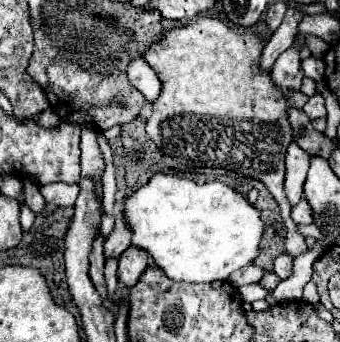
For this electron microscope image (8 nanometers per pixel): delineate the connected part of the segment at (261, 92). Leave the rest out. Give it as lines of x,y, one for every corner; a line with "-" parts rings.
201,16
191,20
185,26
167,30
159,42
153,42
145,50
145,62
157,72
161,80
161,94
151,104
153,114
145,122
147,136
157,144
157,148
165,154
175,158
183,166
213,166
213,168
227,168
241,176
249,176
265,184
269,194
277,200
281,208
281,218
285,224
285,250
291,256
299,256
307,250
303,236
297,230
297,224
291,220
291,204
283,190
283,176
285,176
285,150
293,142
291,126
287,120
287,108
303,108
307,96
303,92
293,92
285,98
277,88
273,88
269,72
259,70
259,56
263,50
263,40
255,34
239,34
231,30
217,18

